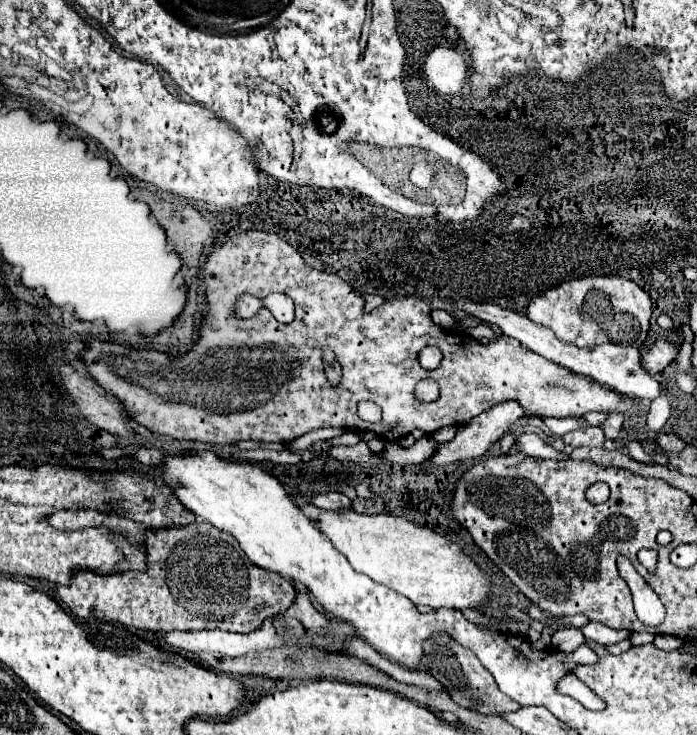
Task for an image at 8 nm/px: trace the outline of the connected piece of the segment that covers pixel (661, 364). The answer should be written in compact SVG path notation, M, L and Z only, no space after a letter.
M657 337L651 345L649 345L649 351L641 357L641 363L643 363L643 369L655 377L659 377L663 373L663 369L671 363L671 359L675 359L675 355L679 353L681 345L671 341L671 339L665 339L665 337Z

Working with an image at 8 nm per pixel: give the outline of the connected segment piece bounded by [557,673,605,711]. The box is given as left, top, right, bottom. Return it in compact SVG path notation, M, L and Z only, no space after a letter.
M573 673L565 675L559 683L557 683L557 691L561 691L563 695L569 695L573 699L577 699L585 709L591 709L591 711L601 711L605 709L605 701L595 695L585 683L581 683Z

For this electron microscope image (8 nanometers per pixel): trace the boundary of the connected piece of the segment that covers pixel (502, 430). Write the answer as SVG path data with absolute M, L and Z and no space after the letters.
M515 401L499 403L497 407L493 407L493 409L485 411L485 413L481 413L481 415L477 415L477 419L471 419L469 423L465 423L465 427L459 427L455 439L451 439L449 443L437 445L435 453L433 453L425 463L421 463L419 467L441 467L441 465L449 465L449 463L453 463L453 461L467 461L467 459L477 459L477 457L481 457L481 455L485 455L485 453L489 451L489 447L491 447L493 443L497 443L497 441L511 429L511 425L513 425L517 419L521 419L523 415L525 415L525 413L523 413L523 409L519 407L519 403L515 403Z

